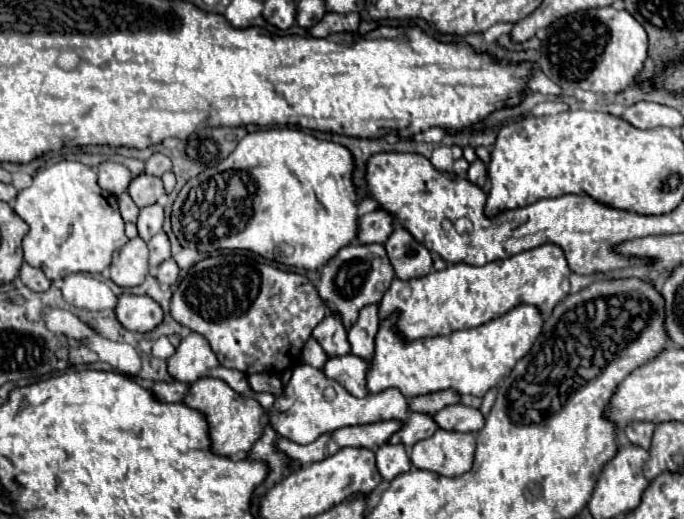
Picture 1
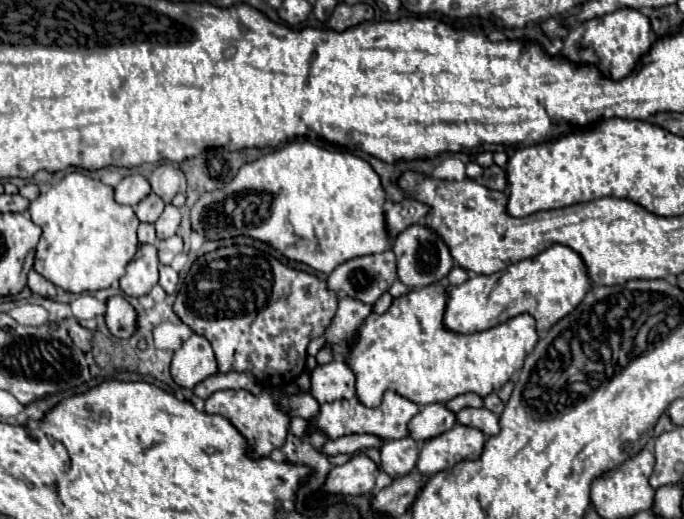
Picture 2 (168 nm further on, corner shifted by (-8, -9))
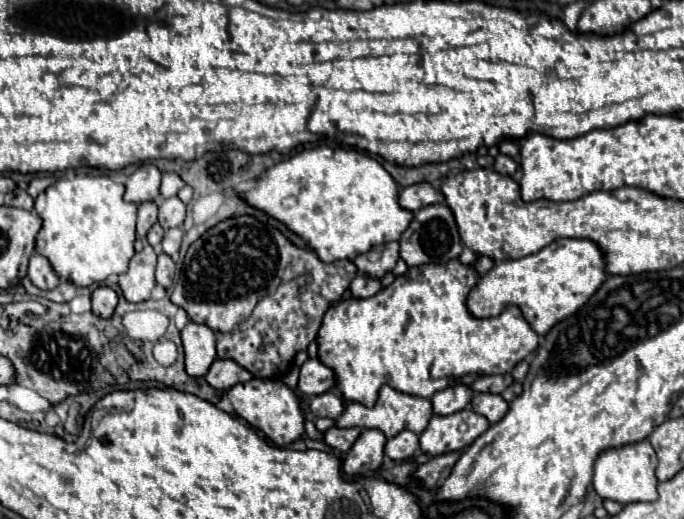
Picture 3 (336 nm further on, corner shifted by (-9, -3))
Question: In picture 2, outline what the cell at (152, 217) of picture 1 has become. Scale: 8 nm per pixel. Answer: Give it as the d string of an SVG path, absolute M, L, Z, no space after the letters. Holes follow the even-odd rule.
M166 205L164 213L158 217L154 225L156 225L156 239L168 239L176 235L180 225L180 211L174 205Z

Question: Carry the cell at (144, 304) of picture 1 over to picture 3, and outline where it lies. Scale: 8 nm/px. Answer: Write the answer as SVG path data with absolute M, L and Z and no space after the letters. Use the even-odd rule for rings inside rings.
M105 285L97 287L91 293L91 305L93 305L93 313L99 317L111 317L117 305L117 293Z

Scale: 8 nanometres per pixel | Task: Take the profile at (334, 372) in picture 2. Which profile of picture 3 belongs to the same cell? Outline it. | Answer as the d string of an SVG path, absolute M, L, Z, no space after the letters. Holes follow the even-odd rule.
M307 359L301 365L297 389L303 395L315 397L321 393L327 393L331 387L335 387L335 375L329 367L325 367L319 359Z

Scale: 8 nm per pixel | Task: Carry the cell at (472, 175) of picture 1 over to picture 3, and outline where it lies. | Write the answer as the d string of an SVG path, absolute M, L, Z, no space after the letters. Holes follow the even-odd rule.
M497 155L495 159L495 171L501 175L515 175L515 171L519 169L517 161L511 159L509 155Z

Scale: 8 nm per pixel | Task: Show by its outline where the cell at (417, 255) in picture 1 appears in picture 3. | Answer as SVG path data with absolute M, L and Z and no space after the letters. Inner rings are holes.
M427 205L419 209L409 227L405 229L405 233L401 235L399 245L401 245L401 259L405 259L409 267L425 263L445 263L453 257L459 257L463 251L453 211L447 205Z

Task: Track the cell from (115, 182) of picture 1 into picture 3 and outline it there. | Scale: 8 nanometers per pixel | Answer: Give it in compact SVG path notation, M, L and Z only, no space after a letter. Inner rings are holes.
M143 165L127 179L125 201L137 205L145 201L155 201L159 197L159 185L161 185L161 171L155 165Z

